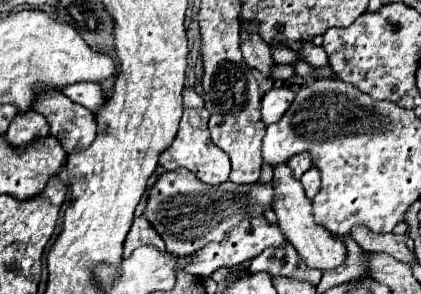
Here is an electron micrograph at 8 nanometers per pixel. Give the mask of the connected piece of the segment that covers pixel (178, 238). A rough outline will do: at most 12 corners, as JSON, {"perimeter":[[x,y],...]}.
{"perimeter":[[163,172],[145,216],[187,256],[273,208],[275,184]]}

